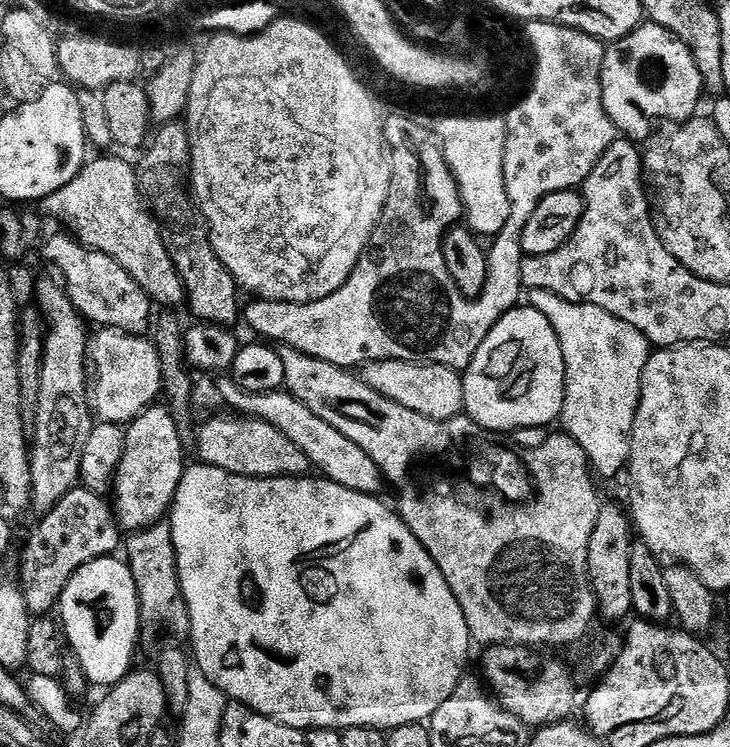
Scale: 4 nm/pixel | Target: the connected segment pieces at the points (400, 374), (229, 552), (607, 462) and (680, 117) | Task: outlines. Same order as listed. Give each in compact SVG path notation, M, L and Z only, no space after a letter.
M379 360L363 369L362 379L370 386L370 390L378 390L378 394L390 398L390 402L398 402L398 406L406 406L406 410L414 410L414 414L422 414L431 420L453 420L464 412L464 378L454 368L437 364L411 364L401 360Z
M196 462L193 468L192 465L185 467L182 482L178 482L176 501L170 509L170 523L174 534L174 550L178 558L178 578L184 591L186 606L190 610L190 622L192 623L190 629L192 648L190 647L190 652L194 657L195 667L200 668L202 674L206 674L206 678L210 678L210 682L214 682L214 686L218 686L218 690L222 690L229 701L245 704L247 708L253 708L258 714L269 716L271 720L277 720L291 728L301 730L335 728L343 730L354 726L370 726L381 730L391 730L398 726L431 721L432 716L438 710L438 706L442 706L442 702L446 702L452 697L458 682L465 675L466 669L464 667L468 664L468 651L474 648L474 641L466 626L466 616L462 614L462 606L458 606L458 598L454 598L454 590L450 590L446 578L442 578L442 570L438 570L434 558L430 558L430 554L424 549L422 542L418 542L418 538L414 538L414 534L404 525L399 515L389 505L388 508L376 496L367 496L361 492L346 490L346 486L338 486L338 482L317 478L312 474L279 476L278 478L250 478L249 476L230 474L226 470L218 470L218 466L210 466L203 462Z
M535 290L527 293L526 300L531 308L546 314L562 346L566 382L559 423L564 424L566 435L582 446L593 473L601 481L612 480L628 467L634 418L640 405L640 383L650 355L648 339L634 326L598 306L575 304Z
M651 22L641 23L629 36L623 36L607 49L601 86L606 114L613 120L617 133L633 142L647 141L653 135L652 123L655 120L669 120L672 123L669 125L679 126L684 121L693 119L697 115L700 95L705 95L706 92L702 74L698 74L698 62L694 62L694 54L679 38L670 34L670 30Z

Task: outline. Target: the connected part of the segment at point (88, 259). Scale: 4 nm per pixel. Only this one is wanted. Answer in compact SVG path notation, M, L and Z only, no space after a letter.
M52 236L44 244L44 260L53 264L60 271L59 279L68 293L70 302L84 317L85 321L96 326L117 328L123 332L143 333L144 327L153 319L154 305L147 294L114 262L114 258L106 258L106 254L85 248L75 236Z

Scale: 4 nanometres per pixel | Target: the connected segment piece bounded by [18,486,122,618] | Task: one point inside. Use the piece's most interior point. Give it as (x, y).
(82, 528)

